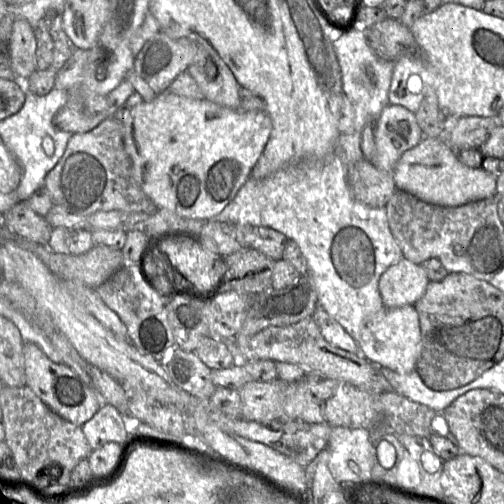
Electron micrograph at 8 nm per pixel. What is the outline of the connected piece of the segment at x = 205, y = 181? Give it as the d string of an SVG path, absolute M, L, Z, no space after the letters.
M165 91L153 100L131 108L123 121L123 140L135 181L158 208L168 209L185 218L209 220L245 184L269 140L271 130L271 119L265 111L230 109L204 98L189 98Z

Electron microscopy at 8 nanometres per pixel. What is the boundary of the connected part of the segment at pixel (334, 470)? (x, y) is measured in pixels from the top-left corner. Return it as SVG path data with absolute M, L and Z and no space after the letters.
M333 427L327 449L330 454L328 468L338 483L343 485L373 477L373 441L369 430L364 428Z

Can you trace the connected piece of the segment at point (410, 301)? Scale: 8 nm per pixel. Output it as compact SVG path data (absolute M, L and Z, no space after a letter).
M402 257L380 276L378 288L386 308L399 308L415 305L424 295L429 282L421 264Z

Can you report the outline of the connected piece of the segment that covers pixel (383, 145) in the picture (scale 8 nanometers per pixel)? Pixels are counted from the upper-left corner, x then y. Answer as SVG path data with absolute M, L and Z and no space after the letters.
M389 104L374 123L375 153L370 161L376 168L392 173L403 153L424 137L415 113Z

